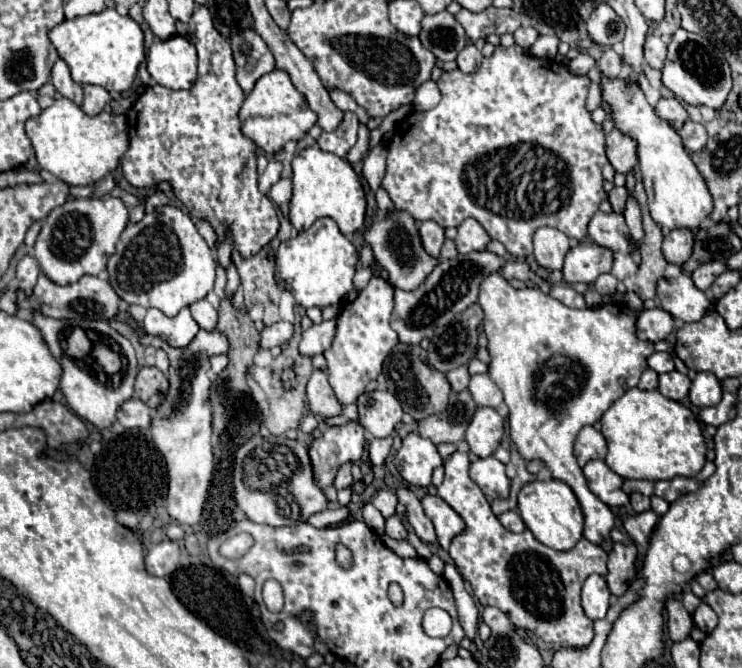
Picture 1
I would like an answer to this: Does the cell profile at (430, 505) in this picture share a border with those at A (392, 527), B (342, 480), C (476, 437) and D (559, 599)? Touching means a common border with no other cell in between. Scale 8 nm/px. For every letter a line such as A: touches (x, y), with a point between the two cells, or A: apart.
A: apart
B: apart
C: apart
D: touches (456, 513)

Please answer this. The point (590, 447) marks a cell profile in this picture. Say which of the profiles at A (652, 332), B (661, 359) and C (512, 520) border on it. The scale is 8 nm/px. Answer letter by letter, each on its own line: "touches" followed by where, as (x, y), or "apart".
A: apart
B: apart
C: apart

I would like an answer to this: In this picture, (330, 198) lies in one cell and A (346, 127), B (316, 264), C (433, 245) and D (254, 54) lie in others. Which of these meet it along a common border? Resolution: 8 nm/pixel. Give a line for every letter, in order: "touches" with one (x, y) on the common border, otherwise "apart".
A: touches (329, 151)
B: touches (333, 220)
C: apart
D: apart

